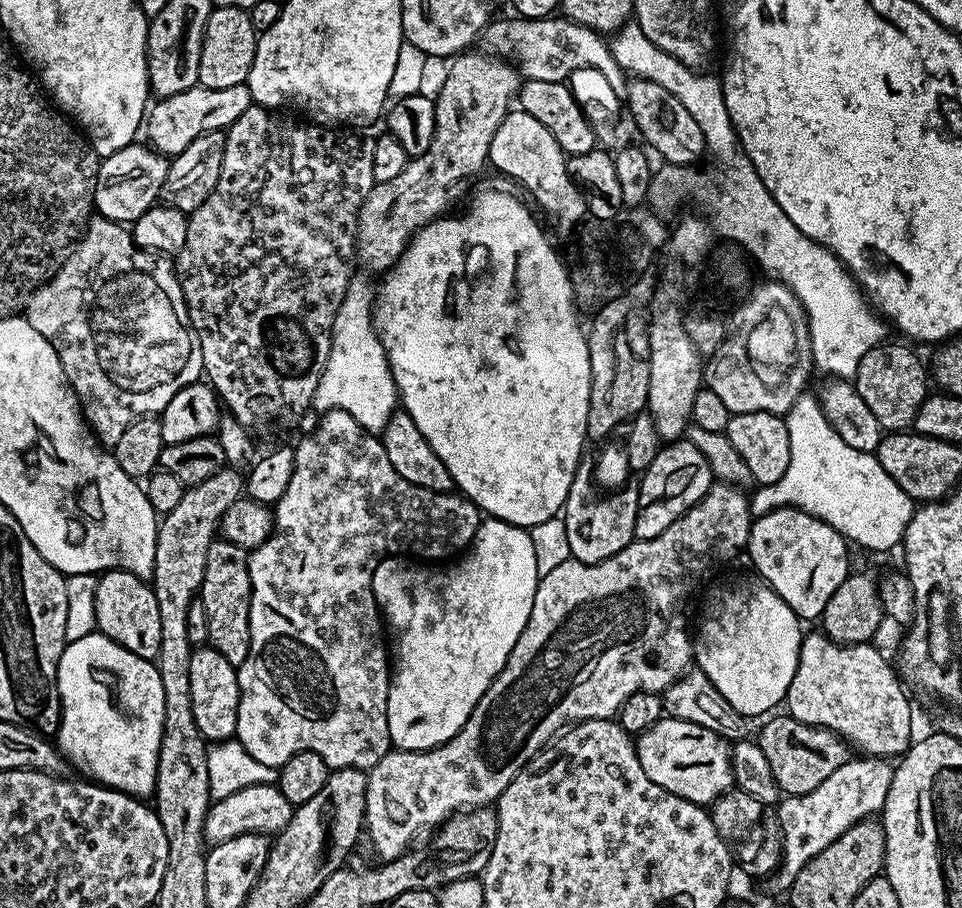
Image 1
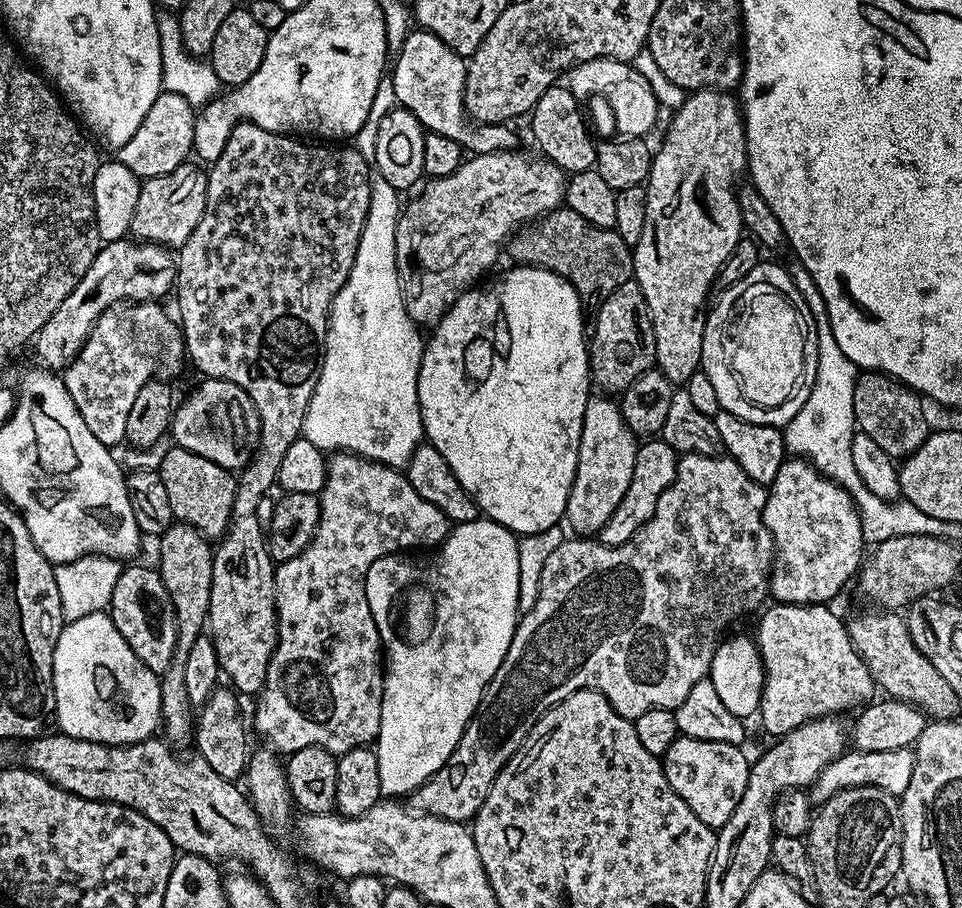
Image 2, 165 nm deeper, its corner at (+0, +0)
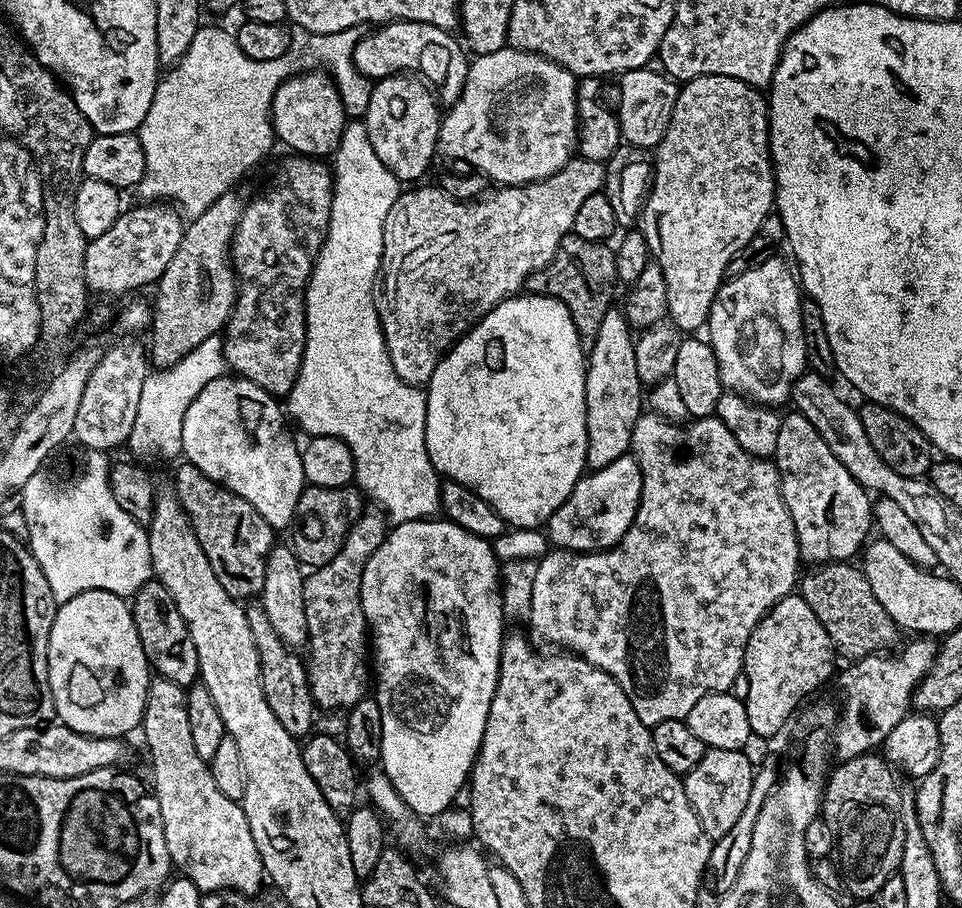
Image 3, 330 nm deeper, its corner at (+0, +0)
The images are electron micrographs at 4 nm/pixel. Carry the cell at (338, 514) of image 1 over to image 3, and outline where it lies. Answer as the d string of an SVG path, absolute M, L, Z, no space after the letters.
M365 510L352 523L342 550L326 566L313 568L304 582L306 602L306 667L308 689L317 709L347 710L359 702L370 688L370 633L362 610L362 570L370 554L382 546L386 535L386 517L379 510Z

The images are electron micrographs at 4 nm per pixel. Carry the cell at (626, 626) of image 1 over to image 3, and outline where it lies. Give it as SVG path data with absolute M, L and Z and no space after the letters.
M651 410L645 411L632 426L630 452L642 470L642 498L630 530L626 530L624 537L613 548L605 548L603 552L549 550L540 557L526 624L532 627L531 635L537 641L540 639L548 644L557 644L560 647L557 649L581 656L586 663L610 673L618 686L622 686L626 698L630 698L638 718L642 718L644 724L651 726L667 720L687 721L690 709L694 707L694 702L698 702L698 698L711 692L729 691L733 687L731 684L741 679L746 646L750 642L754 626L758 626L762 617L782 597L793 595L802 572L798 538L790 510L786 510L786 502L782 498L780 472L775 463L763 456L751 456L746 450L742 450L742 446L738 446L738 441L734 439L734 434L726 430L726 426L715 414L701 416L691 422L673 422L664 420Z

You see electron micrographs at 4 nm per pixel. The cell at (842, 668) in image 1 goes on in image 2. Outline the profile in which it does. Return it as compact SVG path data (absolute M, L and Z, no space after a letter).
M776 602L771 606L773 608L763 609L764 617L760 620L760 629L754 632L754 639L760 647L760 657L764 663L764 689L758 709L758 720L764 723L765 730L772 738L784 736L811 720L819 720L821 716L835 717L843 708L859 709L877 695L876 679L848 637L847 623L843 619L840 621L831 612L828 604Z

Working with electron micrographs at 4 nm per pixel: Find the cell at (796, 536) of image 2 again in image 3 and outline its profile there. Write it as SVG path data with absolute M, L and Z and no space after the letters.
M796 410L790 411L789 416L785 415L780 422L780 429L778 430L778 446L776 447L776 454L774 457L774 463L776 469L780 472L780 485L782 486L782 498L786 502L786 510L790 510L790 518L794 522L794 530L796 531L796 537L798 538L798 550L800 551L801 561L808 566L819 566L821 564L838 564L841 562L848 562L853 559L852 555L859 553L861 549L865 547L866 541L869 539L868 531L871 533L874 528L874 504L870 498L869 493L865 491L865 488L855 481L850 476L850 471L846 470L842 466L841 462L838 462L838 458L834 456L830 447L826 446L826 442L822 440L822 435L818 430L810 424L805 416L801 415Z

